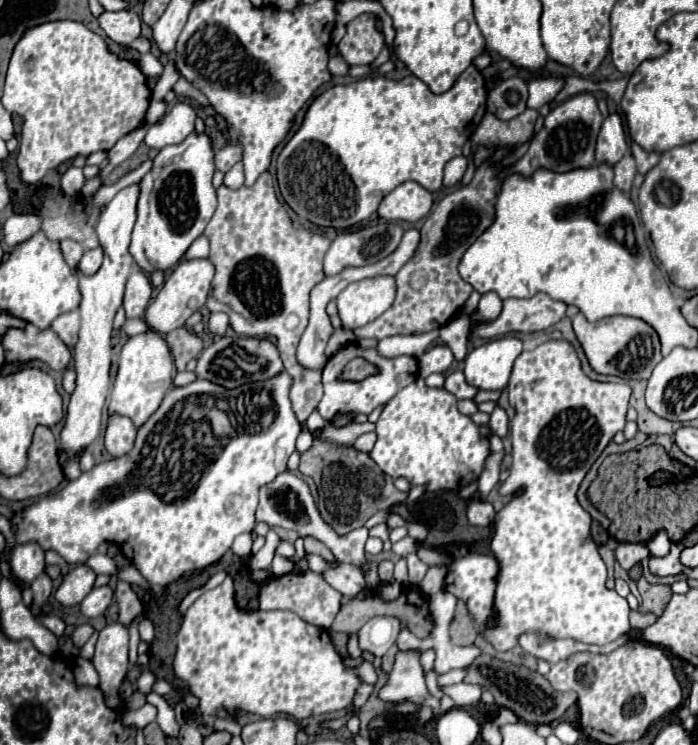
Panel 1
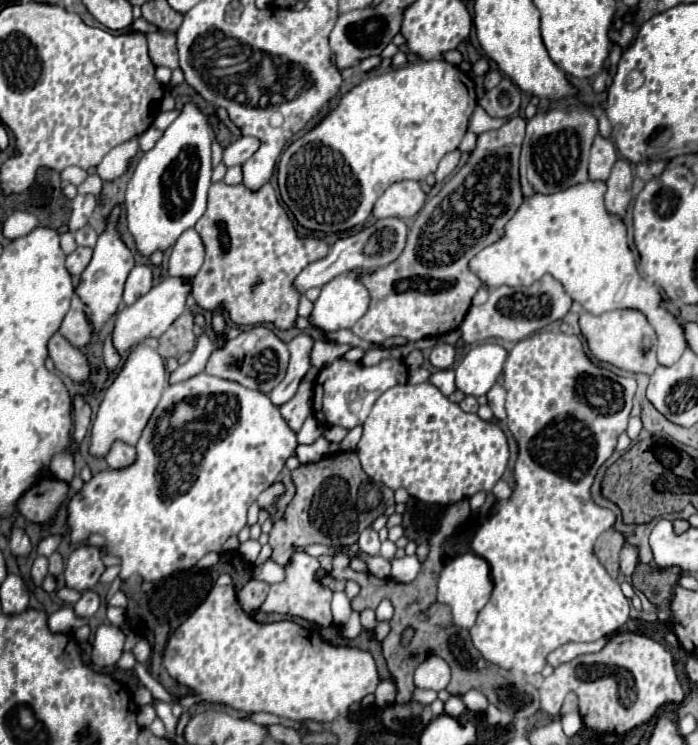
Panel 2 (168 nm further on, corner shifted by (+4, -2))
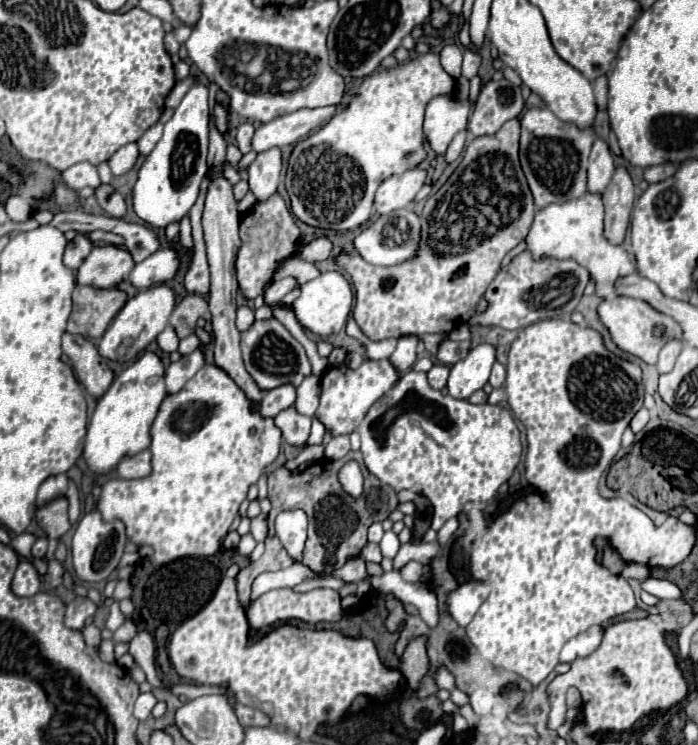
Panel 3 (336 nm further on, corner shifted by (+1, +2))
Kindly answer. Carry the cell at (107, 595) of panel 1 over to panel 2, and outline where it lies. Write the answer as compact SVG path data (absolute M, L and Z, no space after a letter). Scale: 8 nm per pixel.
M85 591L85 593L81 595L81 599L73 605L73 609L75 609L75 613L77 613L79 617L89 619L89 617L93 617L93 615L97 613L99 605L101 605L99 595L97 595L95 591Z

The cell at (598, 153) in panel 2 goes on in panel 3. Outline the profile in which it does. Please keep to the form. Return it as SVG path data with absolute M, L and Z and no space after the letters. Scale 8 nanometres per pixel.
M596 139L592 145L590 161L588 161L588 191L602 195L612 175L614 175L614 157L606 141Z

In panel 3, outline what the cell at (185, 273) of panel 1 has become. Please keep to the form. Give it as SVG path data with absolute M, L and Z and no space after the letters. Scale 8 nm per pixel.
M156 285L146 291L140 291L136 297L126 301L122 311L116 315L114 323L110 323L110 327L102 335L98 343L100 355L114 363L134 361L164 331L172 309L174 309L174 293L166 285Z

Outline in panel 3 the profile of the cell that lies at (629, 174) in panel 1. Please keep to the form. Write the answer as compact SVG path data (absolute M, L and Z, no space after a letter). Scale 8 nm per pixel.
M620 165L602 195L604 201L604 237L612 245L622 245L634 205L634 183L628 171Z

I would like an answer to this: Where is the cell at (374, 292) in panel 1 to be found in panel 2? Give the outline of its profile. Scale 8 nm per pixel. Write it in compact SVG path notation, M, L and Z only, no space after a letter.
M339 275L321 289L311 323L323 331L351 329L369 309L371 297L367 287L353 275Z

